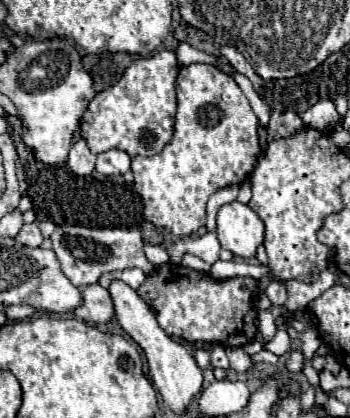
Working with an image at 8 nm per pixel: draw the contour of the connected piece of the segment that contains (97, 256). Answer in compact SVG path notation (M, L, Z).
M81 225L57 227L51 235L51 241L63 273L75 287L87 287L91 283L97 283L101 275L117 269L141 267L147 275L155 269L143 253L143 239L137 229L91 229Z

